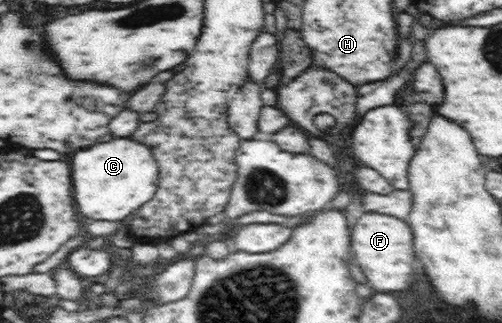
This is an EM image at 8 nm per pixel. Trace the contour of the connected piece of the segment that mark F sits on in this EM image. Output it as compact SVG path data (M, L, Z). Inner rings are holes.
M365 211L351 229L351 246L354 261L362 267L369 287L376 292L402 291L414 280L413 233L406 221L392 215L382 215L374 211Z

